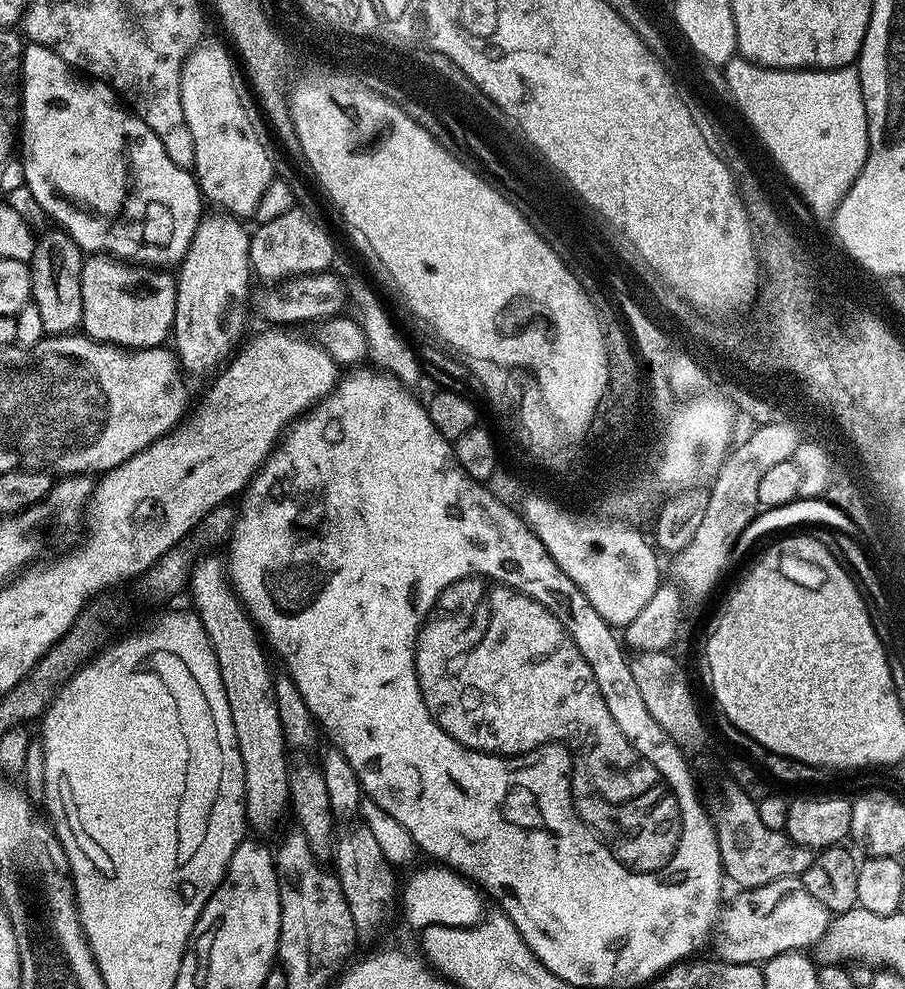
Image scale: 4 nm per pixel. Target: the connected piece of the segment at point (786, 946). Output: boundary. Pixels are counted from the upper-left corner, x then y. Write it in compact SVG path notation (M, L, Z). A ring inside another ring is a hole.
M795 876L778 878L766 886L741 891L732 905L722 912L724 941L720 944L719 959L729 964L763 965L765 960L783 952L808 950L811 944L819 945L827 934L830 913L818 898L804 889L803 879Z

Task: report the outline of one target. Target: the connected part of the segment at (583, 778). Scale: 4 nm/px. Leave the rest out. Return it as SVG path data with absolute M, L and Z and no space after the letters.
M469 578L452 584L436 600L436 606L420 629L420 637L416 640L416 677L418 686L422 690L422 698L438 726L450 734L462 746L473 748L475 752L490 752L505 758L520 758L524 753L534 748L541 748L543 744L563 742L570 749L570 783L572 785L572 804L576 807L576 814L603 840L604 844L623 862L632 872L661 872L670 862L680 841L680 807L674 798L668 783L658 774L658 770L638 750L630 746L626 734L614 722L610 710L604 701L602 690L592 673L592 667L582 658L578 646L565 632L562 622L549 608L542 606L536 600L531 600L526 594L515 592L505 584L489 582L483 578Z

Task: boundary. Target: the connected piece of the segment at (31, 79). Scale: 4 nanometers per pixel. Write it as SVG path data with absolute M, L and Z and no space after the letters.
M29 43L20 57L19 73L22 77L22 107L18 129L18 156L24 166L25 185L38 200L38 205L45 212L47 219L67 232L68 237L85 253L103 254L117 260L135 262L137 265L147 266L152 270L168 270L171 269L171 264L172 267L179 265L184 255L188 253L190 242L202 219L202 211L200 212L202 197L200 188L196 185L195 175L189 169L178 166L178 162L174 162L174 158L166 154L166 146L158 142L158 134L154 134L154 130L150 130L146 122L142 122L136 117L135 112L125 107L121 97L112 91L109 84L77 74L57 52L52 52L41 44Z

